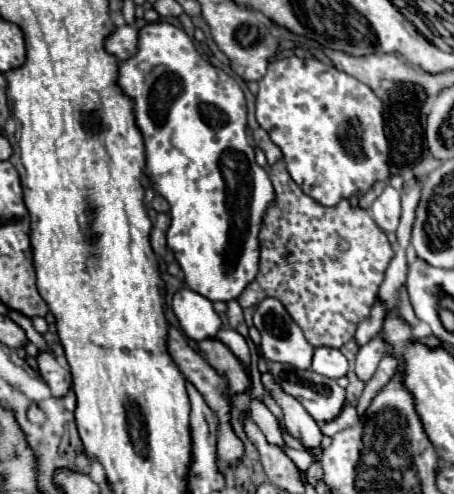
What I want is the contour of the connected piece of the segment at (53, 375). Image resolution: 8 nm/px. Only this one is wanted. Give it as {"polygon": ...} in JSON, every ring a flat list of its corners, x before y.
{"polygon":[[39,353,39,375,45,379,45,383,51,387,53,397,65,397,73,385,71,371,63,367,53,355]]}

